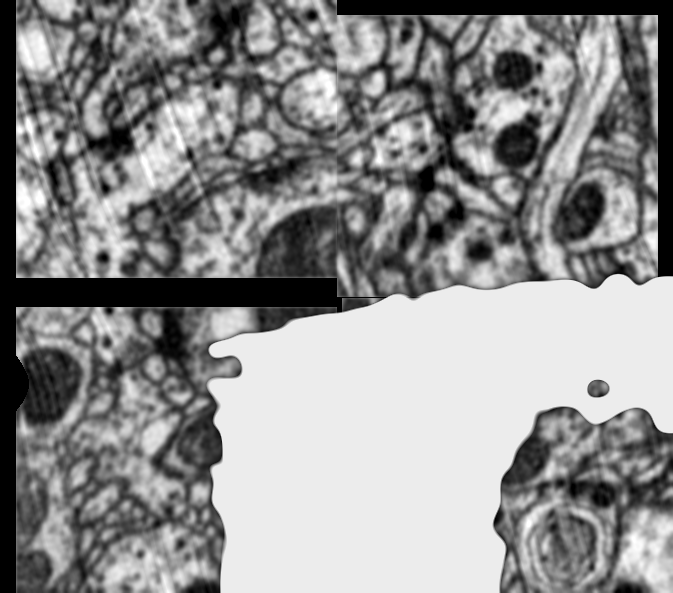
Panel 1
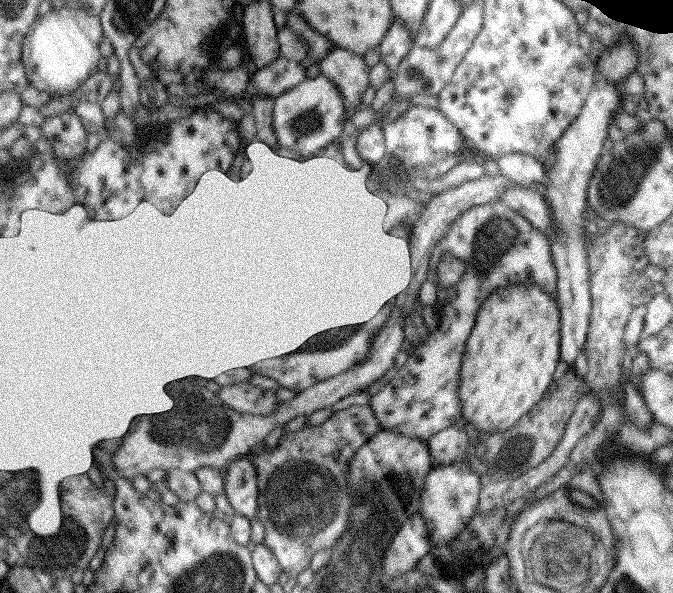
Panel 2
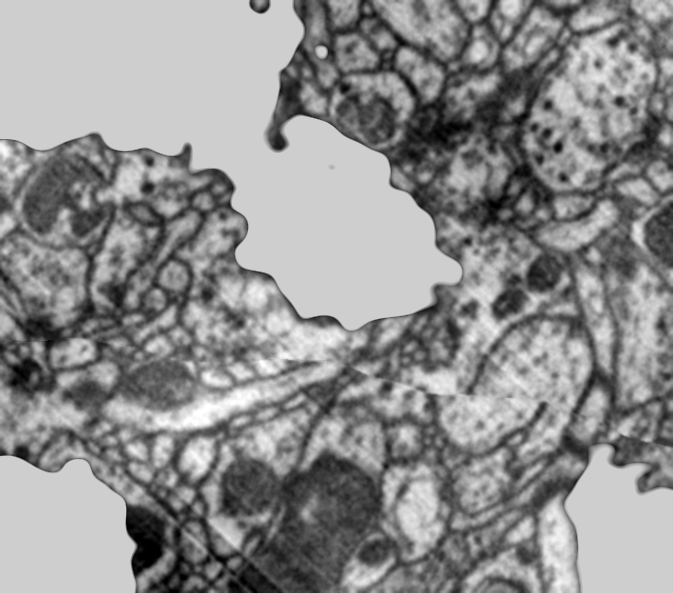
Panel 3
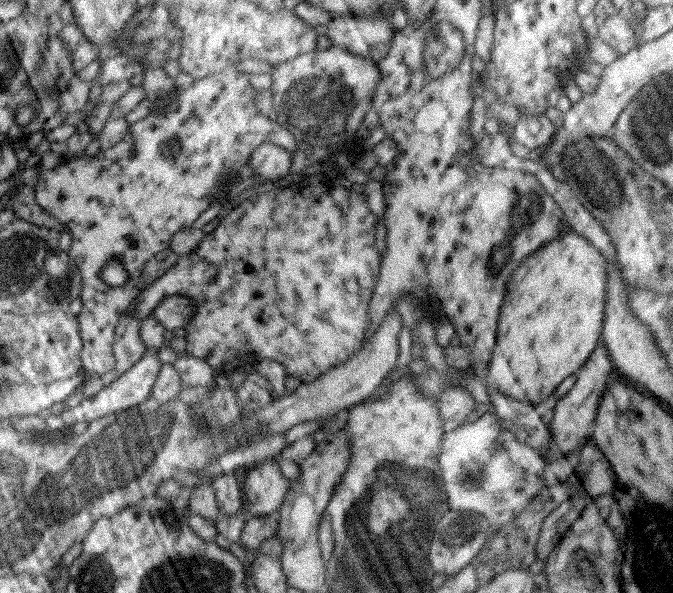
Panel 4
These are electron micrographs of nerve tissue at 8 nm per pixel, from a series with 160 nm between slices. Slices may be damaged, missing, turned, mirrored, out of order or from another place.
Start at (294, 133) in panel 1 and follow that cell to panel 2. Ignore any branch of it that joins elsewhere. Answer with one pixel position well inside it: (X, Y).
(262, 108)

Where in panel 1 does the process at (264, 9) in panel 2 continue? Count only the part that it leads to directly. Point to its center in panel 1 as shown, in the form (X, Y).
(261, 40)

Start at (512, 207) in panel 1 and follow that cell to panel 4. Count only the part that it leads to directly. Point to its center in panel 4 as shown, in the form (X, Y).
(533, 132)

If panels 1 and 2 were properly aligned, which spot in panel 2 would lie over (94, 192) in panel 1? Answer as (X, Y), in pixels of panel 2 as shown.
(114, 206)

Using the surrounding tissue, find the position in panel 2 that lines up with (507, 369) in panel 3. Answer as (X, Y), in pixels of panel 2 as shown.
(502, 328)

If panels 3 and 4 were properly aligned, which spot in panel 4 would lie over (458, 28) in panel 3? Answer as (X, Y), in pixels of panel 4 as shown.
(384, 0)

